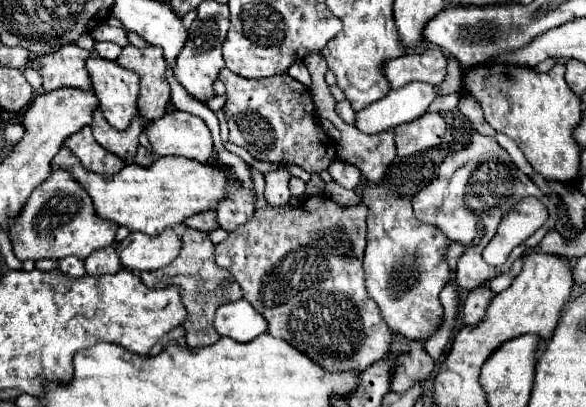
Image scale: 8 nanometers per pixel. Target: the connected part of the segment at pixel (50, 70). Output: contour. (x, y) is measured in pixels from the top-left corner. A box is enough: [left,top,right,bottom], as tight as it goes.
[32,43,92,91]

